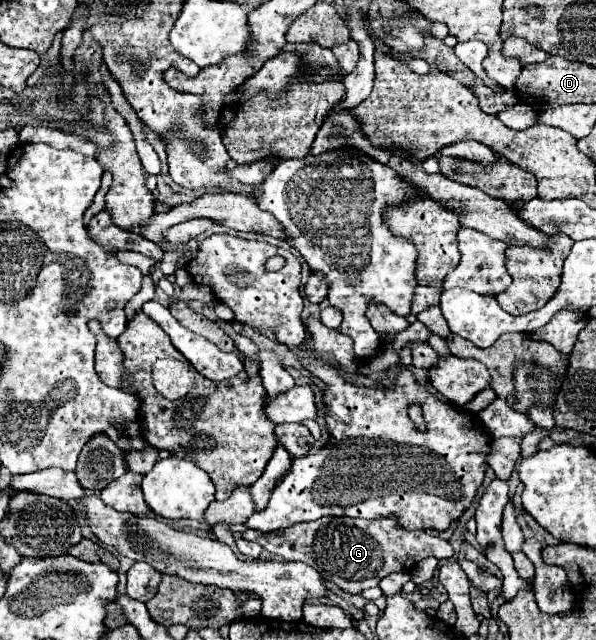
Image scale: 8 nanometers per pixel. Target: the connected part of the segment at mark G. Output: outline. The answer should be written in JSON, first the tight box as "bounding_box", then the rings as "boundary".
{"bounding_box":[241,518,455,594],"boundary":[[[321,518],[317,522],[295,524],[277,532],[245,530],[241,538],[259,542],[271,554],[279,554],[285,560],[299,560],[323,574],[325,582],[335,584],[343,592],[361,594],[365,588],[377,586],[385,576],[393,572],[411,572],[423,558],[435,556],[437,560],[451,560],[455,556],[451,544],[425,530],[403,530],[395,518],[359,520],[359,518]]]}

